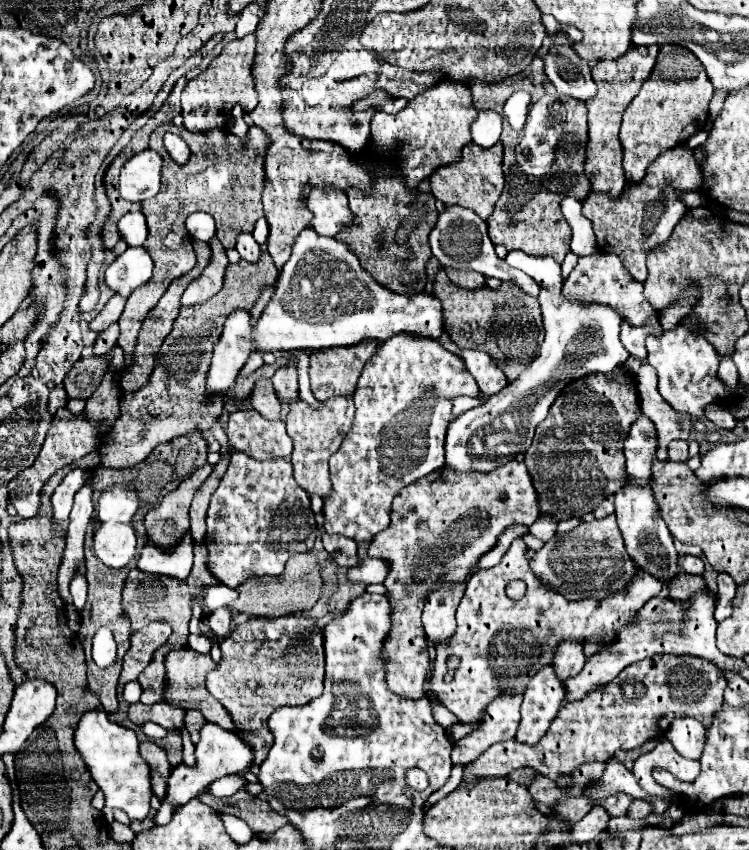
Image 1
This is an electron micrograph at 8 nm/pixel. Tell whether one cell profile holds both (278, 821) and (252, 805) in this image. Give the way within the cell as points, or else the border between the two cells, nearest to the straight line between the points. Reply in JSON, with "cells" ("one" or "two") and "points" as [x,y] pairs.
{"cells":"one","points":[[268,821]]}

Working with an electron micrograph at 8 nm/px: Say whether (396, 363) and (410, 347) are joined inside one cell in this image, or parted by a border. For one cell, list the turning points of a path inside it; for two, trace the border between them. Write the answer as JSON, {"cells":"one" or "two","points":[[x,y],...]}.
{"cells":"one","points":[[403,357]]}

